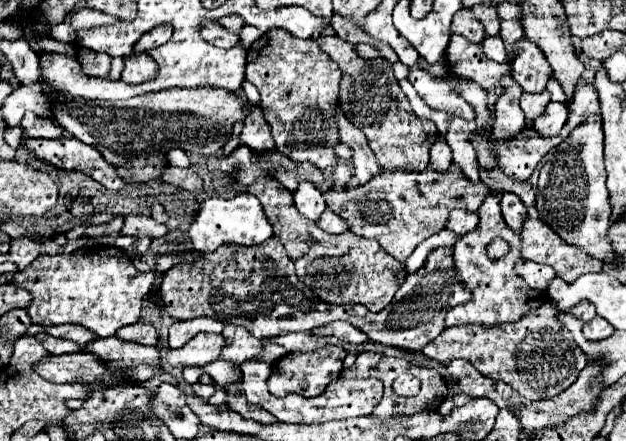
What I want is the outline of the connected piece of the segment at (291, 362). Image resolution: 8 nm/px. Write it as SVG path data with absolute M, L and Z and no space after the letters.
M326 344L314 352L288 352L272 366L272 374L268 378L268 390L274 396L284 396L288 392L296 392L302 396L318 396L324 392L330 380L340 376L344 356L346 350L342 346L332 346L332 344Z

